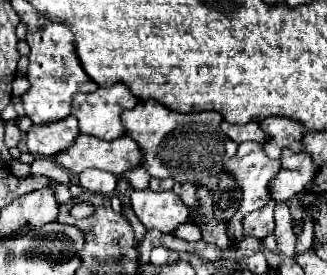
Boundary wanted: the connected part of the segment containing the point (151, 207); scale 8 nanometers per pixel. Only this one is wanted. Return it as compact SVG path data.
M134 189L130 193L130 205L146 229L164 233L172 233L178 223L184 223L190 217L190 207L174 191L156 193L152 189Z

